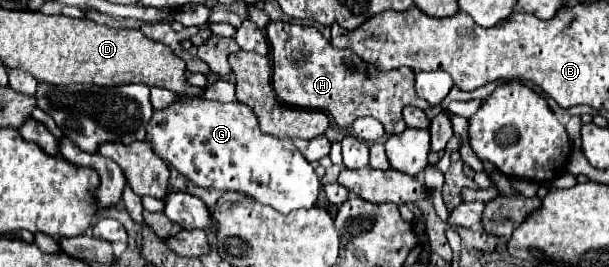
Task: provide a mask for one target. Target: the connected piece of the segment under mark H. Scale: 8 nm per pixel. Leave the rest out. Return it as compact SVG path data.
M270 20L266 36L272 50L272 86L278 100L296 108L324 110L334 118L338 128L350 128L356 118L372 116L382 122L386 134L400 134L406 128L402 118L406 106L420 110L430 108L428 102L416 96L412 70L376 70L376 66L360 60L352 50L332 48L314 26Z

